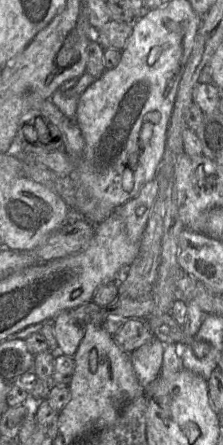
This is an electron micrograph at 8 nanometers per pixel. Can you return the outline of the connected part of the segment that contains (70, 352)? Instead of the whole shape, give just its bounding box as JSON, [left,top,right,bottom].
[51,310,84,356]

